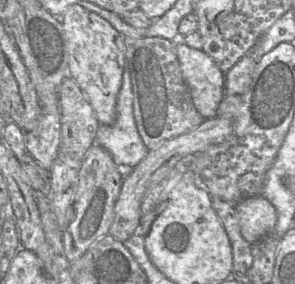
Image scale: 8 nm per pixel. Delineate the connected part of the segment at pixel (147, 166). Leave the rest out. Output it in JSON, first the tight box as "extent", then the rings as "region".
{"extent":[108,116,234,242],"region":[[[215,116],[206,119],[196,129],[168,139],[157,148],[149,150],[147,156],[133,168],[131,174],[123,179],[120,195],[115,204],[114,220],[108,234],[121,242],[129,239],[140,227],[141,203],[145,195],[160,183],[183,157],[227,141],[233,134],[233,130],[234,126],[231,119]]]}

